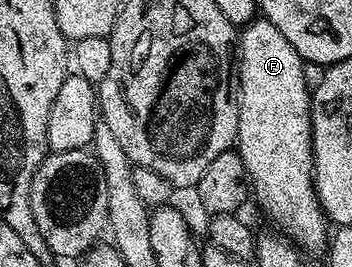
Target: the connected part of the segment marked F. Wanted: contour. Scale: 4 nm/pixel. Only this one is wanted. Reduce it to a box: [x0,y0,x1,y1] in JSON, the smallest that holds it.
[235,17,326,248]

